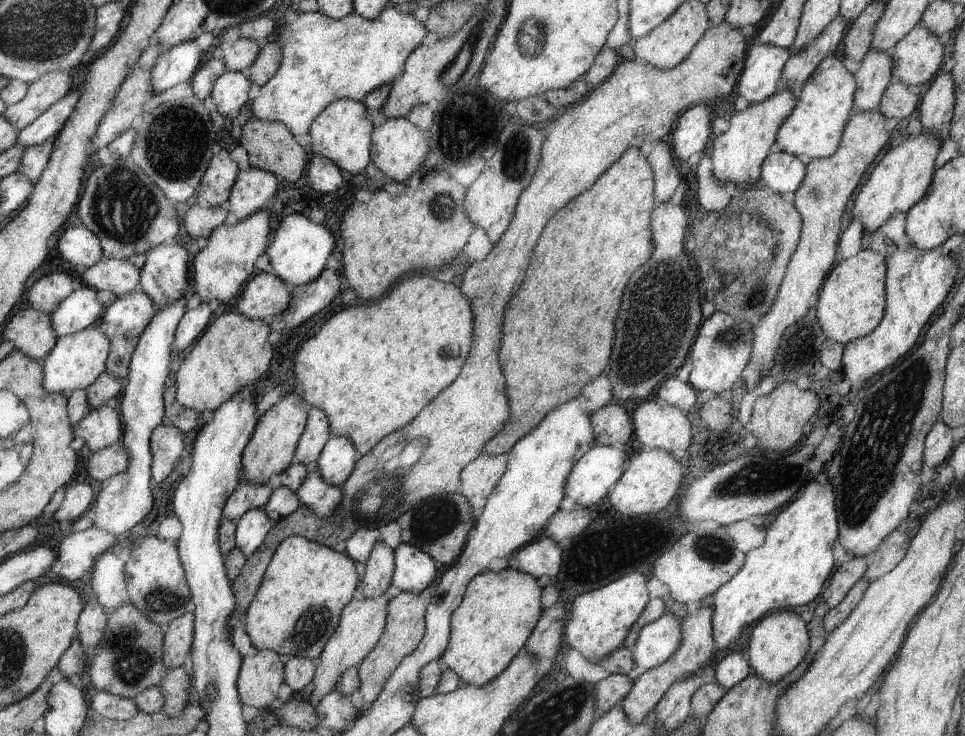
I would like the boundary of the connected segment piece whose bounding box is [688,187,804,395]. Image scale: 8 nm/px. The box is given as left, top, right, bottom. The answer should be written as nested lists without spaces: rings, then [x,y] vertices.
[[[746,187],[740,196],[733,196],[731,202],[724,214],[706,216],[706,220],[698,220],[698,224],[694,222],[688,240],[689,251],[693,253],[698,268],[702,268],[702,302],[718,302],[718,310],[706,320],[706,324],[701,324],[697,339],[694,340],[690,351],[693,369],[688,384],[698,392],[712,390],[717,395],[726,392],[728,388],[733,389],[738,376],[748,366],[755,337],[749,322],[764,316],[772,308],[790,259],[802,238],[804,226],[803,216],[798,212],[794,200],[786,200],[786,196],[772,191],[770,187]]]

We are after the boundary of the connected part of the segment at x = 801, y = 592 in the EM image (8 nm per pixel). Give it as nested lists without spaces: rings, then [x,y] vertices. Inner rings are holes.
[[[814,480],[806,484],[802,494],[796,500],[790,501],[768,526],[764,544],[747,552],[742,568],[713,594],[713,636],[718,650],[733,649],[744,626],[758,622],[771,612],[793,610],[810,604],[822,592],[824,582],[831,577],[830,574],[836,566],[832,556],[832,542],[838,538],[840,514],[836,514],[838,508],[834,506],[834,502],[837,502],[837,496],[831,482],[821,485]]]

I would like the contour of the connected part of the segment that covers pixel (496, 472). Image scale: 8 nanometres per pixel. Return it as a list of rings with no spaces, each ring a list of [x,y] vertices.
[[[482,452],[461,472],[461,492],[476,511],[484,510],[488,498],[508,470],[509,454],[490,456]]]

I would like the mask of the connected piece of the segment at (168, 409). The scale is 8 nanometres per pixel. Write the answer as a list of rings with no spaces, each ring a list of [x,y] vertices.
[[[175,384],[166,387],[163,394],[165,415],[162,424],[181,429],[182,432],[194,434],[201,425],[200,414],[191,408],[182,406],[175,397],[177,388]]]

